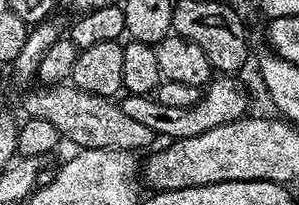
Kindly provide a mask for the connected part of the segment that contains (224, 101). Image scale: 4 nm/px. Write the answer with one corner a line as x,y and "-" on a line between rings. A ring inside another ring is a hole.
233,74
218,75
205,85
201,99
186,108
163,106
163,102
159,102
152,95
126,95
125,100
120,101
120,106
133,121
149,127
154,137
169,136
165,138
170,141
195,138
195,134
203,134
206,130
215,130
215,126
223,126
227,122
240,120
250,111
249,92
237,79
238,77

